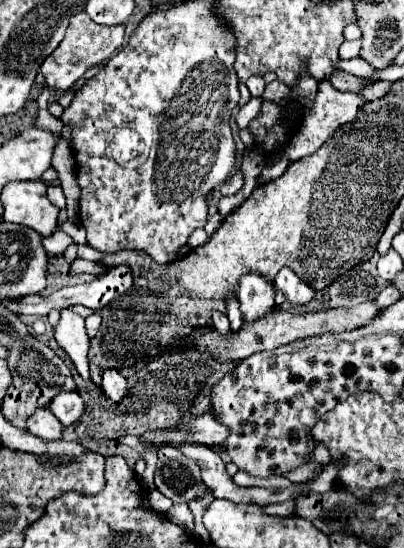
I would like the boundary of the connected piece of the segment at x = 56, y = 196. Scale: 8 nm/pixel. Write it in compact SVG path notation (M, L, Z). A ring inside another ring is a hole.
M48 184L48 200L52 204L56 204L58 208L64 208L66 206L66 198L64 198L62 188L58 184Z

